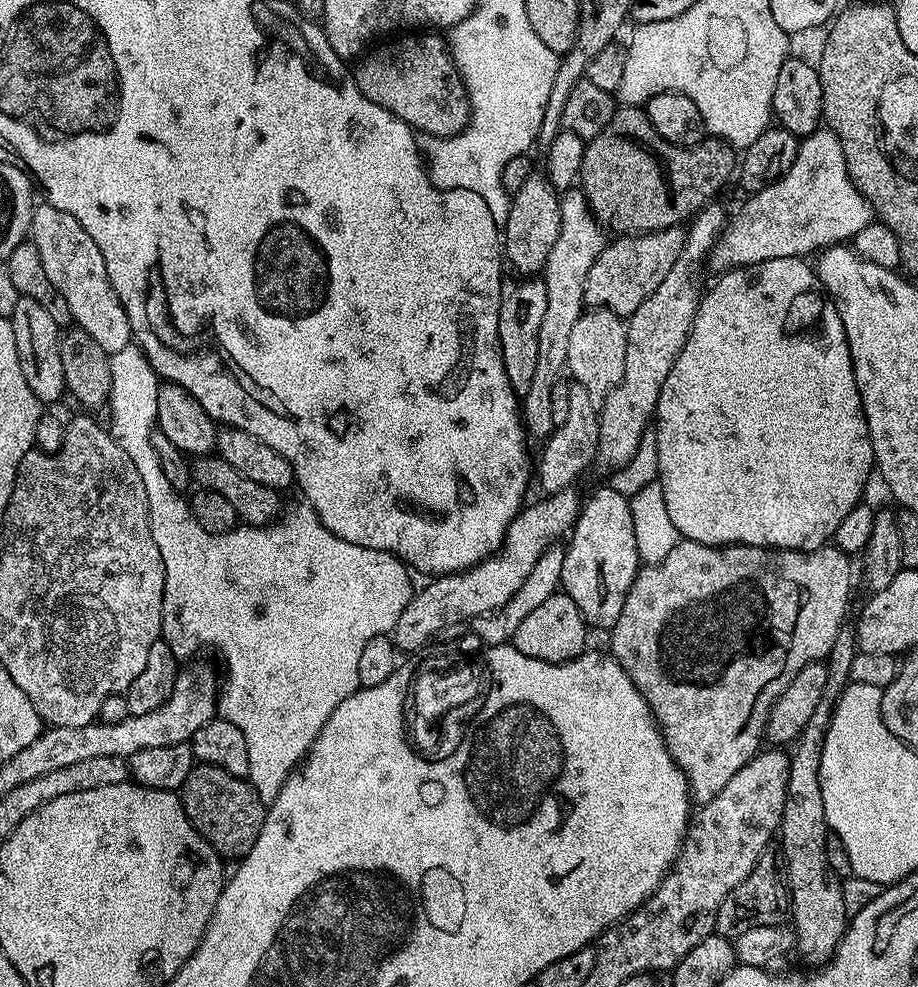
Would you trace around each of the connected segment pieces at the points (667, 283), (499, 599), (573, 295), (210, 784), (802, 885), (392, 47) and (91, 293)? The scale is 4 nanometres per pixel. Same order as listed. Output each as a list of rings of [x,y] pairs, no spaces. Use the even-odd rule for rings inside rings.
[[[712,202],[701,208],[687,225],[682,254],[678,262],[674,262],[670,274],[666,274],[662,286],[658,286],[658,290],[654,290],[654,294],[650,294],[650,298],[646,298],[646,302],[642,302],[642,306],[638,306],[638,310],[627,317],[626,370],[622,370],[618,386],[608,391],[598,408],[597,465],[601,464],[607,470],[623,468],[649,431],[656,414],[662,382],[666,382],[666,374],[670,374],[678,354],[682,354],[682,346],[686,346],[686,338],[700,305],[702,287],[696,271],[703,260],[705,263],[709,259],[725,223],[726,215],[720,202]]]
[[[572,490],[555,492],[544,498],[544,505],[529,503],[521,507],[519,514],[510,522],[498,551],[473,568],[467,568],[465,572],[450,572],[446,576],[429,579],[429,584],[413,595],[406,610],[398,614],[394,639],[401,653],[419,653],[423,649],[420,647],[431,636],[438,635],[443,628],[452,628],[463,620],[464,623],[470,622],[475,616],[496,612],[506,606],[506,602],[510,602],[510,598],[514,598],[514,594],[522,590],[522,582],[526,582],[530,570],[534,570],[534,565],[538,563],[538,558],[542,558],[545,550],[553,547],[559,541],[556,539],[560,535],[563,537],[576,523],[582,500],[574,493]]]
[[[579,190],[563,193],[560,196],[560,233],[550,249],[542,273],[546,286],[546,314],[542,318],[542,327],[538,330],[538,359],[534,379],[530,381],[530,390],[526,390],[522,398],[524,430],[533,441],[547,440],[556,427],[550,411],[552,391],[554,386],[565,379],[570,354],[570,334],[574,330],[574,322],[578,322],[580,315],[586,311],[586,274],[590,274],[590,266],[594,266],[598,254],[602,254],[605,243],[605,229],[589,210],[584,193]]]
[[[196,762],[190,774],[186,774],[186,782],[179,788],[178,795],[190,822],[221,858],[236,862],[250,854],[254,842],[258,842],[258,834],[262,834],[266,801],[245,777],[226,774],[226,770],[218,766]]]
[[[845,620],[839,627],[825,659],[827,666],[826,685],[818,698],[810,722],[802,730],[790,752],[790,774],[786,786],[786,802],[778,829],[778,848],[784,858],[784,871],[790,897],[790,924],[796,933],[795,951],[804,955],[808,966],[823,966],[831,960],[834,950],[840,945],[844,931],[848,929],[850,907],[844,901],[841,877],[826,859],[826,842],[830,835],[822,806],[820,785],[820,759],[826,730],[841,694],[851,683],[850,667],[858,651],[855,621]]]
[[[420,30],[415,34],[400,34],[389,40],[392,40],[389,44],[377,43],[359,61],[361,64],[354,68],[358,90],[366,94],[370,102],[382,106],[382,110],[390,110],[390,114],[402,118],[413,130],[425,137],[447,138],[464,131],[468,126],[468,117],[472,115],[472,111],[468,105],[468,91],[459,70],[456,69],[455,62],[452,61],[447,39],[435,31]]]
[[[47,202],[37,203],[32,209],[30,242],[38,246],[42,266],[50,282],[54,282],[54,290],[66,298],[75,327],[86,330],[86,334],[90,334],[90,338],[94,338],[94,342],[98,342],[98,346],[110,354],[133,343],[130,318],[118,294],[114,294],[114,286],[110,286],[102,253],[98,246],[94,246],[94,238],[90,238],[90,234],[78,226],[76,219]]]

